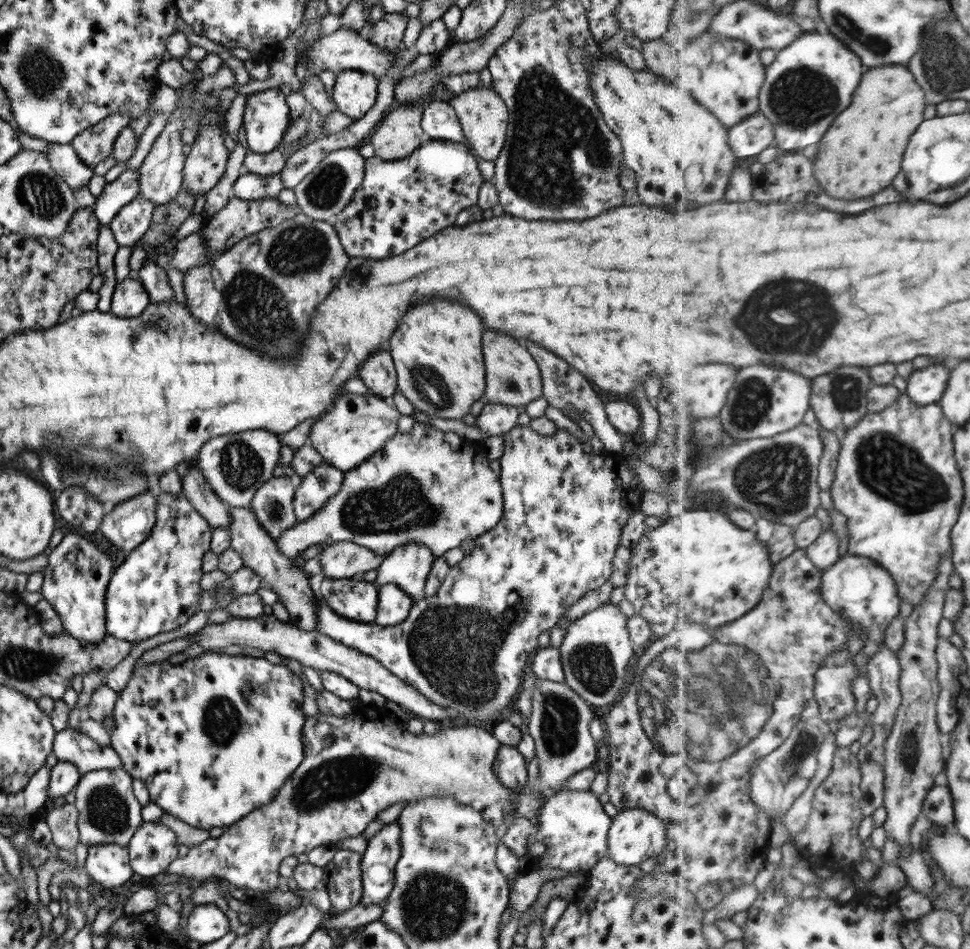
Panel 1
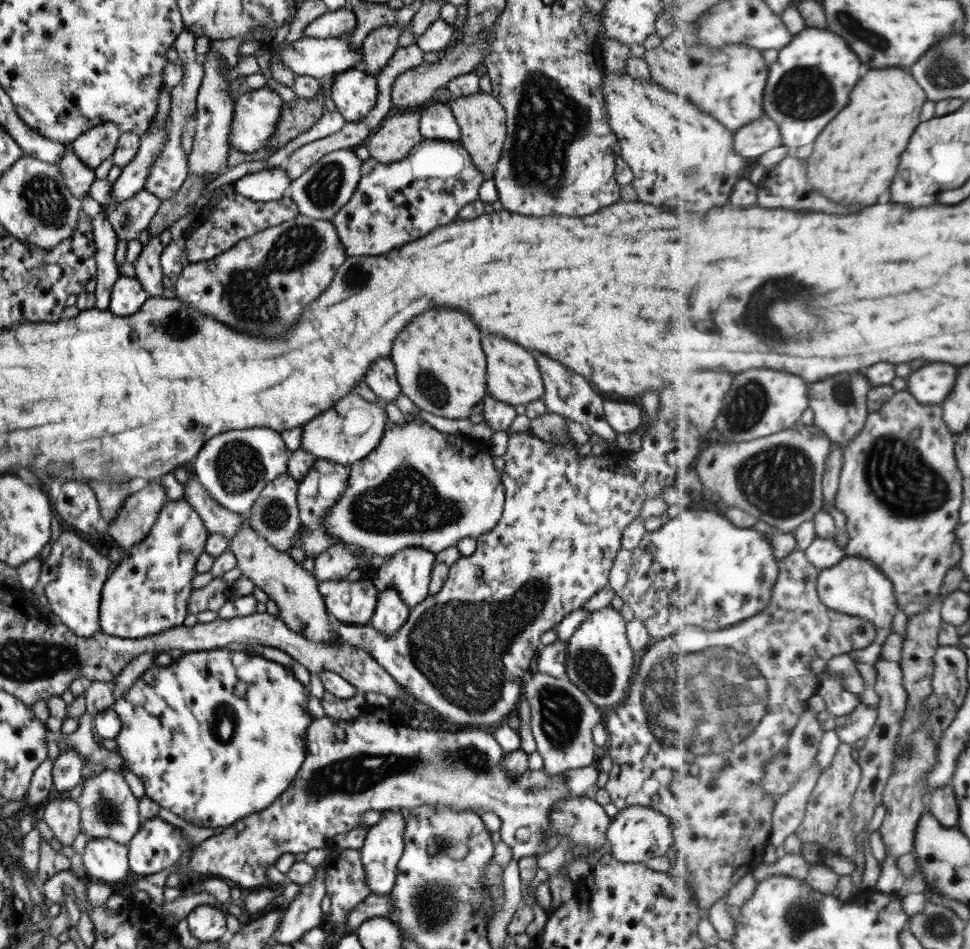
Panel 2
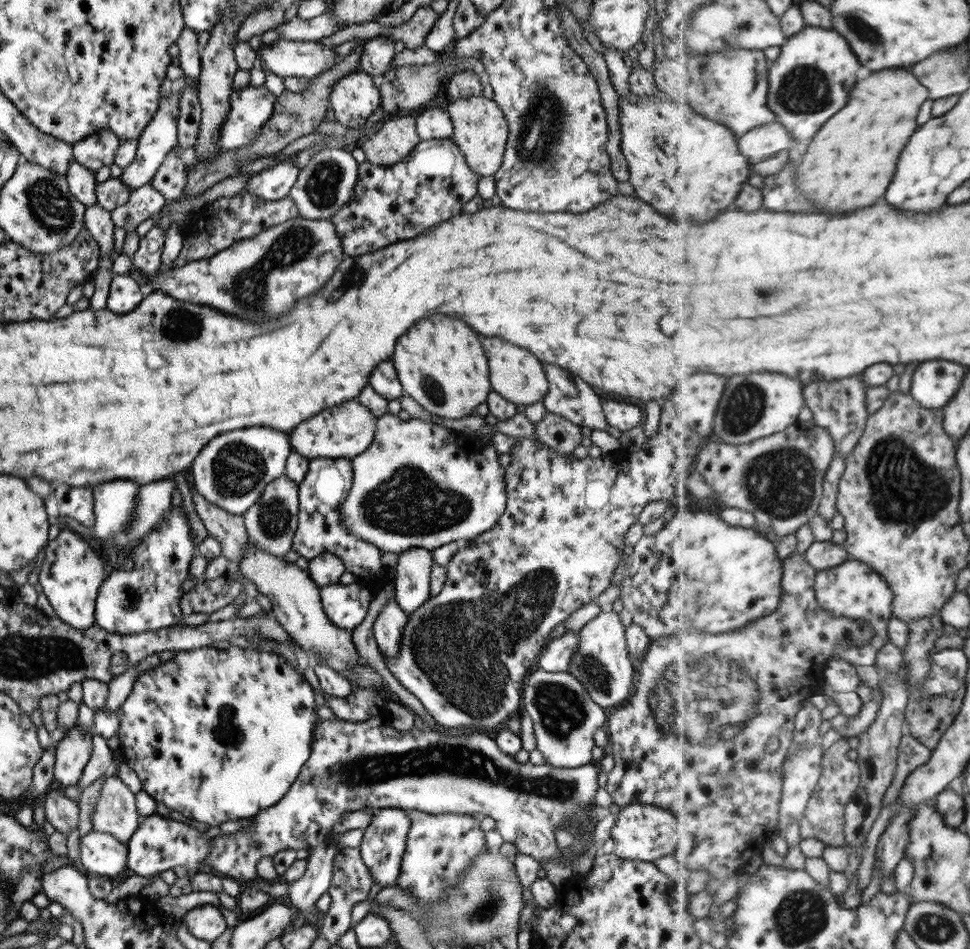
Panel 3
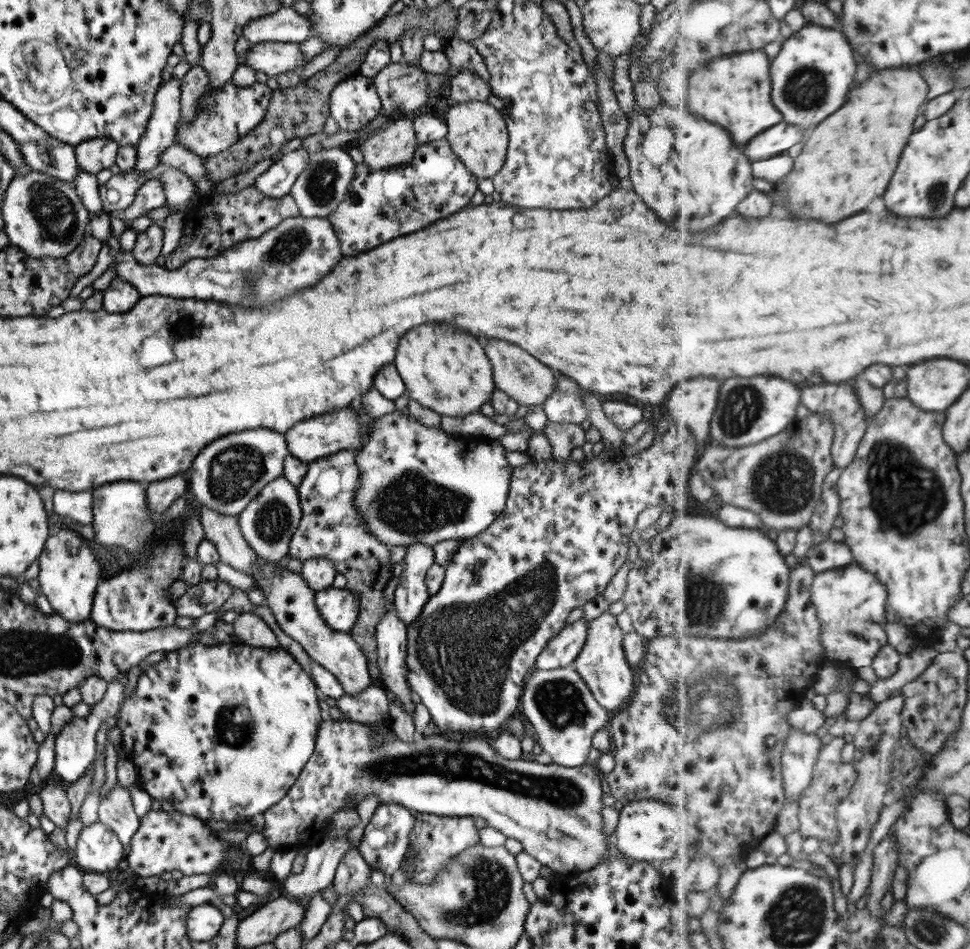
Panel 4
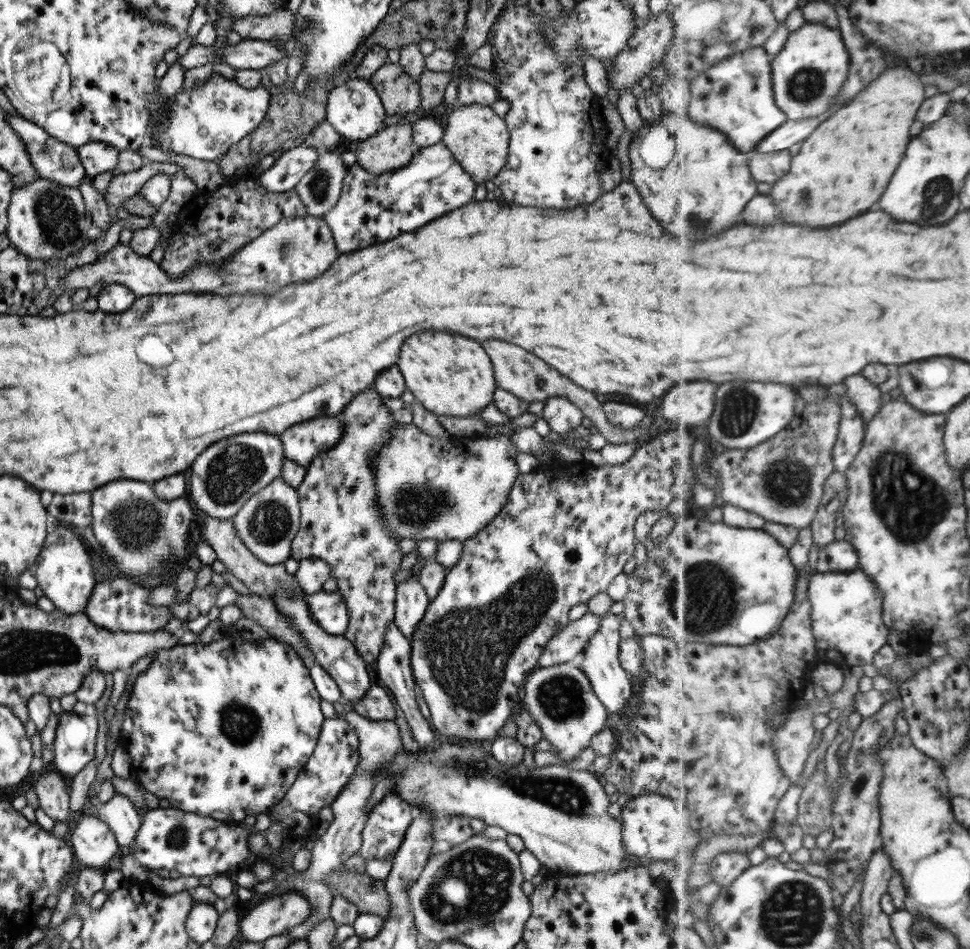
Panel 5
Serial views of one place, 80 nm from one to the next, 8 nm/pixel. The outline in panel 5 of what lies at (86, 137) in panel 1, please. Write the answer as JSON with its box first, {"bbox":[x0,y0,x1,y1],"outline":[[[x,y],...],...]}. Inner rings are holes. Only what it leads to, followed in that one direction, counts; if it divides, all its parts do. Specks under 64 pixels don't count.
{"bbox":[76,142,119,178],"outline":[[[89,142],[76,148],[86,177],[92,178],[116,168],[119,151],[104,142]]]}

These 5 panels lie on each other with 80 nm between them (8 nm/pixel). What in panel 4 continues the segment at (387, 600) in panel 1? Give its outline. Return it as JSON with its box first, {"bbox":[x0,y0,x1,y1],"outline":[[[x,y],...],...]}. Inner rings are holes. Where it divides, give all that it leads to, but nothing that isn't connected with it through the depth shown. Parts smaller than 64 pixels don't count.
{"bbox":[374,607,413,716],"outline":[[[393,607],[386,609],[382,619],[377,623],[374,639],[377,654],[376,666],[381,678],[389,692],[403,706],[403,710],[413,716],[413,703],[411,703],[411,689],[406,681],[406,626],[396,617]]]}

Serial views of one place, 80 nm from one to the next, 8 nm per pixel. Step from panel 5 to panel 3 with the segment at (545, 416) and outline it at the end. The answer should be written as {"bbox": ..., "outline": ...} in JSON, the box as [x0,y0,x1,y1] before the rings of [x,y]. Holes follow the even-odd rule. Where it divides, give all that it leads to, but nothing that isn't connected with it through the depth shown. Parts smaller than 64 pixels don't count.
{"bbox":[541,362,606,431],"outline":[[[541,362],[545,380],[547,380],[547,393],[542,398],[542,405],[546,412],[559,416],[580,426],[588,426],[591,430],[599,429],[606,431],[606,422],[601,408],[602,399],[598,397],[591,387],[576,375],[565,371],[554,364]]]}

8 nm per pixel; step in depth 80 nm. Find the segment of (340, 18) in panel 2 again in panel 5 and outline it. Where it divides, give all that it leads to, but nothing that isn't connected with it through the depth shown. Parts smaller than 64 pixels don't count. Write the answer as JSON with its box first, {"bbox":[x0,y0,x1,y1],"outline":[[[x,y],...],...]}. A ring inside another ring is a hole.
{"bbox":[232,8,294,44],"outline":[[[281,8],[267,16],[242,16],[232,22],[233,32],[241,39],[271,41],[279,38],[285,44],[290,44],[292,38],[294,16],[289,9]]]}

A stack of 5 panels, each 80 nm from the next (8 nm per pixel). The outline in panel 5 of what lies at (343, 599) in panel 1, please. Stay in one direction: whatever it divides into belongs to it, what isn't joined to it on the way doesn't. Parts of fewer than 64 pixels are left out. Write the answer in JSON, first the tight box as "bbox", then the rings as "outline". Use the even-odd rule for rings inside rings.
{"bbox":[306,590,348,635],"outline":[[[321,590],[307,596],[306,604],[311,618],[329,634],[342,635],[348,623],[348,614],[337,592]]]}

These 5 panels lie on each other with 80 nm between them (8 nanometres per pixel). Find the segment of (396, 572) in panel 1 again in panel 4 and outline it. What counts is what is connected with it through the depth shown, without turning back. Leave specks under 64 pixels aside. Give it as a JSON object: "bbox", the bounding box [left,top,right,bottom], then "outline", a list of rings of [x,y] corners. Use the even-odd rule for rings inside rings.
{"bbox":[390,543,434,626],"outline":[[[423,543],[410,544],[406,546],[402,561],[405,569],[398,576],[390,606],[396,612],[396,617],[407,626],[419,616],[430,597],[424,576],[427,569],[434,567],[432,547]]]}

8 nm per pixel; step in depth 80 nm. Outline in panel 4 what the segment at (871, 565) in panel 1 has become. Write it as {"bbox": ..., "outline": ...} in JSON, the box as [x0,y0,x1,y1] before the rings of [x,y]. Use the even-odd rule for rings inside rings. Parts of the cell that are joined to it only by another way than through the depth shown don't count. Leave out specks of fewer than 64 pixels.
{"bbox":[811,562,888,669],"outline":[[[857,562],[845,568],[816,573],[814,583],[811,584],[811,603],[817,608],[817,616],[820,617],[821,644],[823,648],[826,648],[827,658],[839,666],[855,669],[871,667],[876,656],[880,654],[880,650],[887,645],[885,626],[888,622],[888,601],[888,588],[875,574]]]}

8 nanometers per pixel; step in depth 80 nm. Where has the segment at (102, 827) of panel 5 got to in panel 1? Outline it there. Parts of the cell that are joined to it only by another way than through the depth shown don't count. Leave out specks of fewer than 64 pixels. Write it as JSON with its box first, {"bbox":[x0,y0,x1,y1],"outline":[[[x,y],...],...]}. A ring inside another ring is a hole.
{"bbox":[84,843,133,893],"outline":[[[113,843],[89,845],[84,872],[90,882],[109,893],[133,876],[127,847]]]}

